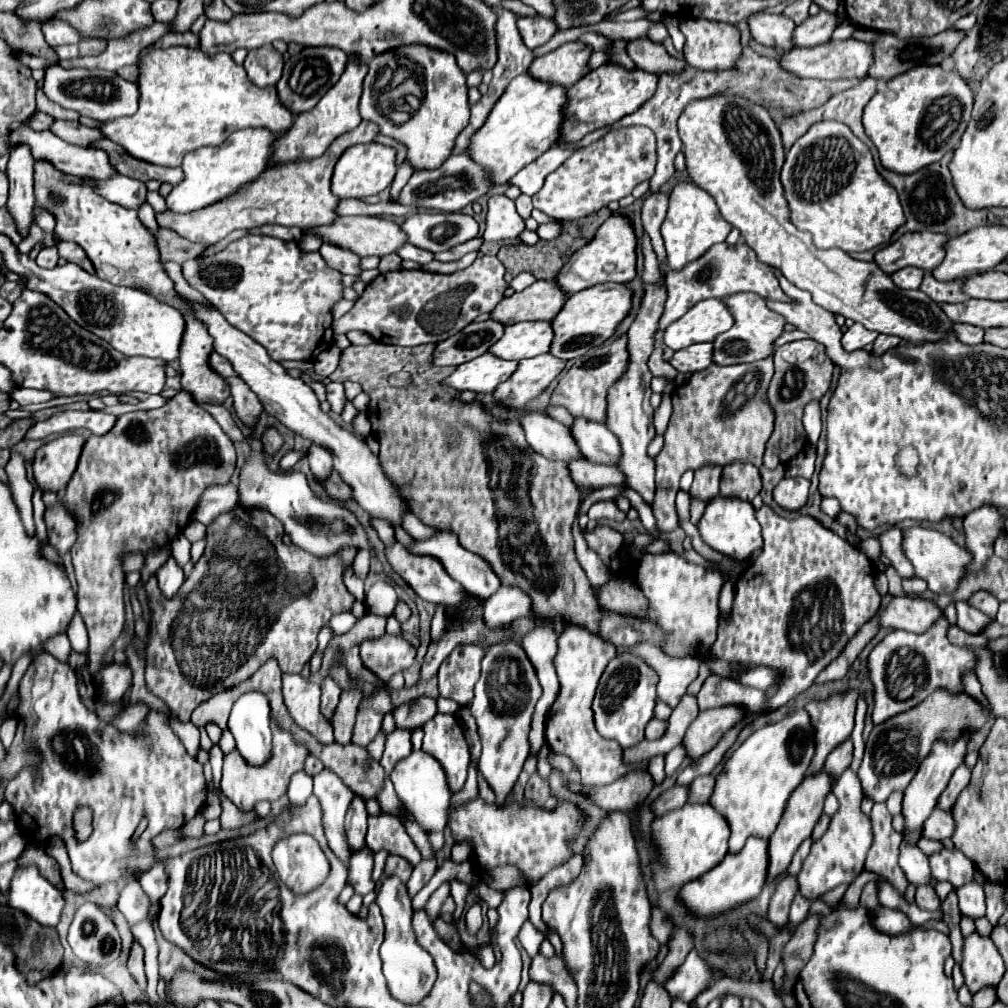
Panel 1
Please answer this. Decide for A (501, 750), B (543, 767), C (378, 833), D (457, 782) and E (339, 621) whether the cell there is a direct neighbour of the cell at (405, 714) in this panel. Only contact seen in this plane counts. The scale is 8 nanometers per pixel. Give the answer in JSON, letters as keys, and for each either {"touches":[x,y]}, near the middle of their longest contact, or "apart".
{"A":"apart","B":"apart","C":"apart","D":{"touches":[429,720]},"E":"apart"}

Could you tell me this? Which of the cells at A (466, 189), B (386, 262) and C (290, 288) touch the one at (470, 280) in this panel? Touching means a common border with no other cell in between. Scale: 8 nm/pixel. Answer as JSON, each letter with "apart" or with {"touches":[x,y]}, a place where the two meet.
{"A":"apart","B":{"touches":[391,271]},"C":{"touches":[331,326]}}

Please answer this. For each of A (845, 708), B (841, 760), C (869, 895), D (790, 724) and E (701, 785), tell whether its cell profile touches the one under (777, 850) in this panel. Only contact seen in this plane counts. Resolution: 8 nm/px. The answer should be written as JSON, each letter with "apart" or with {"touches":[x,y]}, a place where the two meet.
{"A":{"touches":[814,773]},"B":{"touches":[829,775]},"C":"apart","D":{"touches":[785,806]},"E":"apart"}

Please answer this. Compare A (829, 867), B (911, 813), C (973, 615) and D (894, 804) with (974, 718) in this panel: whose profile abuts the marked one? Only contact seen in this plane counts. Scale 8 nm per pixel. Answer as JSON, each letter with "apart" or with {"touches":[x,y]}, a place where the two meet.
{"A":{"touches":[860,784]},"B":{"touches":[929,754]},"C":"apart","D":{"touches":[891,792]}}

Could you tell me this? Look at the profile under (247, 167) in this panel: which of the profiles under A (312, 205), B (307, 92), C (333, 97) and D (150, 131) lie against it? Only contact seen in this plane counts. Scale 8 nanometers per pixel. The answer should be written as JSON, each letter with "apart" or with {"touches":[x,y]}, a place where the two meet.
{"A":{"touches":[218,199]},"B":"apart","C":{"touches":[270,151]},"D":{"touches":[227,138]}}

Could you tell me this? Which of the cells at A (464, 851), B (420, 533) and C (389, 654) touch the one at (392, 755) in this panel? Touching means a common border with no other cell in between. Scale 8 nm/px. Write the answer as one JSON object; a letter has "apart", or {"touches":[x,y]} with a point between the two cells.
{"A":"apart","B":"apart","C":"apart"}

